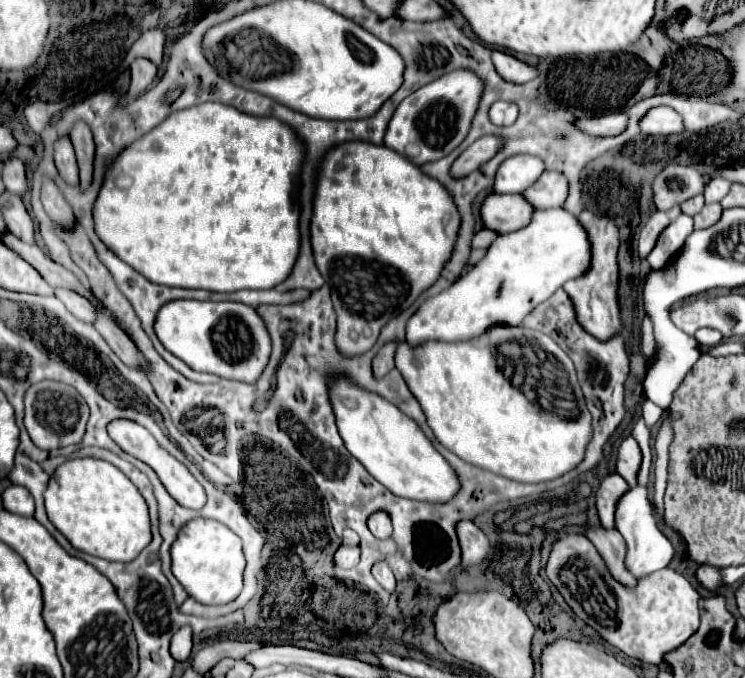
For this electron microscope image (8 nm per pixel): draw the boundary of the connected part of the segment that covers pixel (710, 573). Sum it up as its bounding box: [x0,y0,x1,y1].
[697,565,721,589]

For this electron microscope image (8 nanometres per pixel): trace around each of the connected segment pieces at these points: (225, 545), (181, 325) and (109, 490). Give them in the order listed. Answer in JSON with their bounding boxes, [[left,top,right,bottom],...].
[[171,519,245,605],[155,299,271,383],[45,457,151,563]]

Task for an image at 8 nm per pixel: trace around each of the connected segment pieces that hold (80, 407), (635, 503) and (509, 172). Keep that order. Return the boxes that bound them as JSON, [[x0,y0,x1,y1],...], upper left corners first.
[[25,381,89,451],[615,479,673,579],[495,155,545,193]]

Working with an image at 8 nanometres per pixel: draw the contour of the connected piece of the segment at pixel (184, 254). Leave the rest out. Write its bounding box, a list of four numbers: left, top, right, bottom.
[93,103,303,291]

